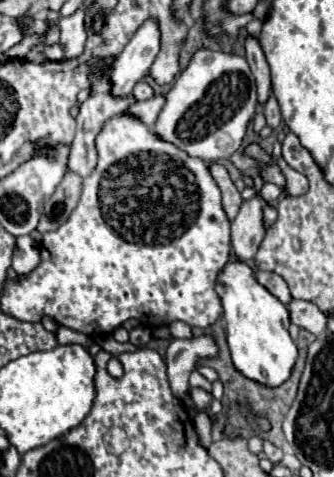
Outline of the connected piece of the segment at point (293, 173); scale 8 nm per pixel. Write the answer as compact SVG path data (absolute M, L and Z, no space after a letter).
M277 158L277 166L281 168L281 172L283 172L283 176L285 176L285 180L287 180L287 184L285 184L285 190L287 190L287 194L293 194L293 196L301 196L301 194L305 194L307 192L307 178L303 176L303 174L299 174L297 170L293 170L283 158Z

